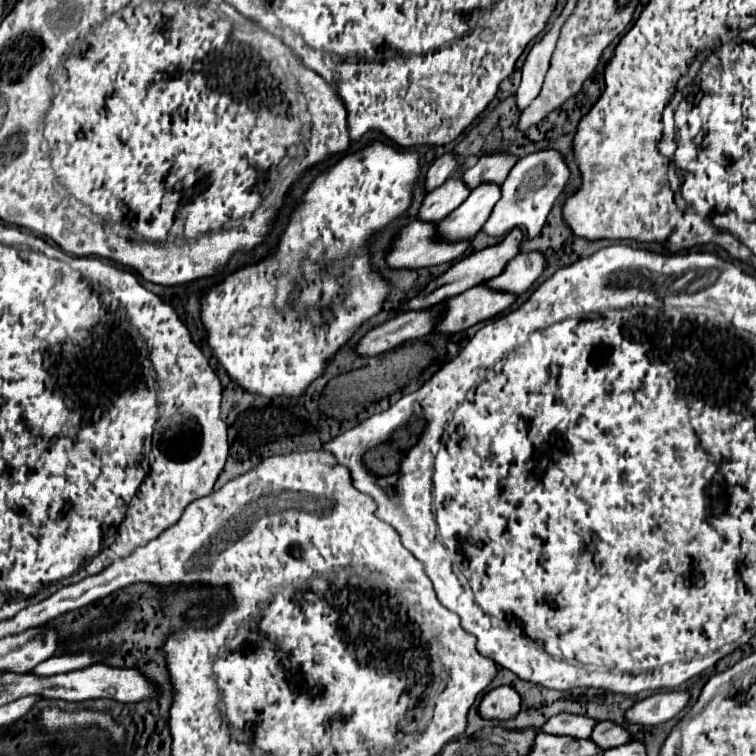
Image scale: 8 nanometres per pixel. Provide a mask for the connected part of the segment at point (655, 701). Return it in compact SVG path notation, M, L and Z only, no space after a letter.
M686 691L672 693L656 693L642 701L636 701L624 715L624 719L632 725L660 725L676 717L688 703L690 695Z

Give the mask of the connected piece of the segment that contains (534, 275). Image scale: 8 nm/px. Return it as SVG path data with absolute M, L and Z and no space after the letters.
M522 253L508 261L504 271L492 279L488 279L484 285L494 291L502 293L520 293L526 291L544 271L546 259L542 253Z

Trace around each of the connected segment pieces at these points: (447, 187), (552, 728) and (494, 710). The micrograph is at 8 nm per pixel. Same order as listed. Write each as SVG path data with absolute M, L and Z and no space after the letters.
M448 179L436 191L426 193L416 219L424 223L438 223L450 215L468 195L470 191L462 185L462 179Z
M560 713L560 715L554 715L552 719L548 719L540 731L550 733L550 735L568 735L574 739L588 739L594 725L596 725L596 721L590 717Z
M496 687L488 695L484 695L480 703L480 717L482 719L496 719L496 721L510 721L520 713L520 695L514 687Z

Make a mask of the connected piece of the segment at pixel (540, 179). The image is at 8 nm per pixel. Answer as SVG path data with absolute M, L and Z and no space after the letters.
M538 151L524 159L520 159L508 173L506 181L500 185L500 199L496 201L488 221L482 227L482 233L490 237L504 237L512 229L520 229L526 239L536 237L542 231L542 225L562 193L564 185L568 183L570 171L558 151Z

